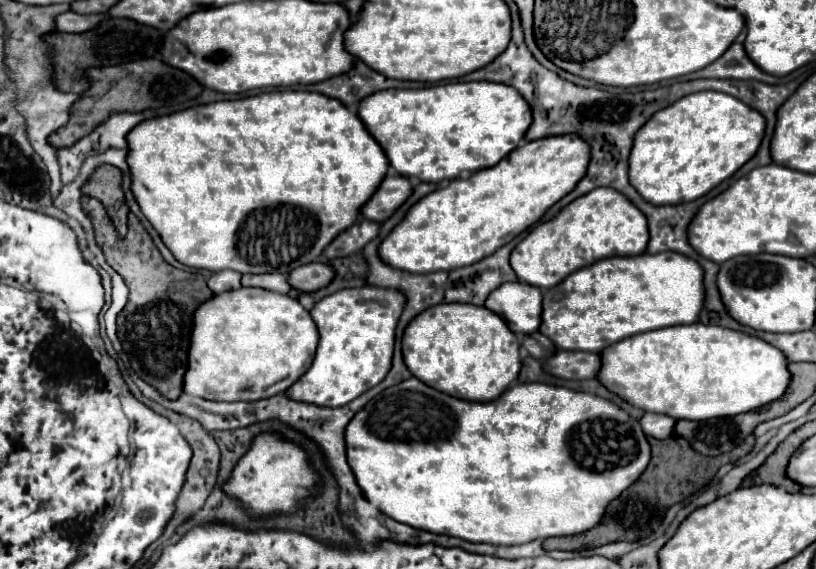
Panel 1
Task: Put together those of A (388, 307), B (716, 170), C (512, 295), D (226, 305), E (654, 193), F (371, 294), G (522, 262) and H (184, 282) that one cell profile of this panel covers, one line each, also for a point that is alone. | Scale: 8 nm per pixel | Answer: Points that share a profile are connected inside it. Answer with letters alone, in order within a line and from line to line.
A F
B E
C
D
G
H

